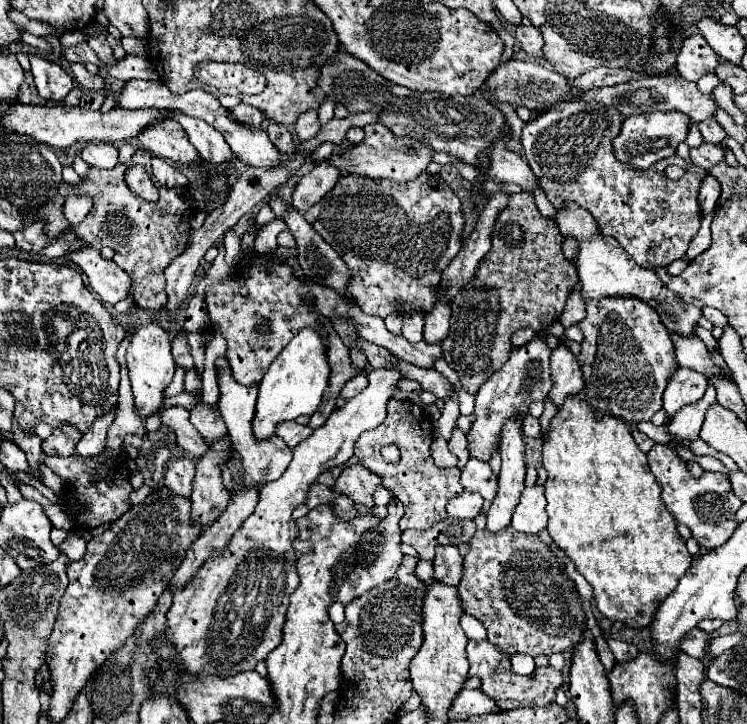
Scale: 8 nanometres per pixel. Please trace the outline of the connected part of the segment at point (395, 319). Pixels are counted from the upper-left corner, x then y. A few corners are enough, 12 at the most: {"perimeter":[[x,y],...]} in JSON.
{"perimeter":[[390,314],[384,318],[386,328],[394,334],[402,334],[402,316]]}

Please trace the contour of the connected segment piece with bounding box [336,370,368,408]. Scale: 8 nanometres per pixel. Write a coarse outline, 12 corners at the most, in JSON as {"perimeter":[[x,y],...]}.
{"perimeter":[[368,370],[356,374],[342,388],[336,408],[368,386]]}

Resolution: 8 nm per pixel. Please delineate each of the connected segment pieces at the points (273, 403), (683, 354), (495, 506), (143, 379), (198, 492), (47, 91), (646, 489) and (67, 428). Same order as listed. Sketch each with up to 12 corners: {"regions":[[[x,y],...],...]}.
{"regions":[[[302,328],[260,382],[254,434],[310,416],[330,384],[322,334]],[[670,334],[680,366],[708,378],[716,366],[728,374],[718,354],[708,354],[696,334]],[[520,422],[504,426],[498,494],[486,512],[488,532],[510,526],[524,490]],[[140,326],[126,352],[134,404],[152,416],[174,378],[172,342]],[[230,442],[210,444],[196,464],[192,522],[204,532],[226,510],[220,462]],[[30,54],[38,94],[60,102],[74,80],[60,64]],[[570,394],[550,536],[606,618],[652,622],[692,554],[630,422]],[[62,424],[42,442],[44,454],[70,456],[82,432]]]}

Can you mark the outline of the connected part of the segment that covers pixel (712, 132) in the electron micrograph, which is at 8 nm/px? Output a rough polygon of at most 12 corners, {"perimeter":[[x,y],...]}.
{"perimeter":[[716,118],[700,122],[704,142],[720,144],[726,138]]}

